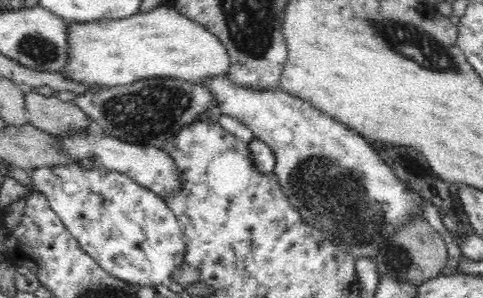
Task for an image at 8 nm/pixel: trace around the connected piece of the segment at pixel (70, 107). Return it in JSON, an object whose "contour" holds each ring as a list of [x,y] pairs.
{"contour":[[[24,88],[24,91],[29,122],[36,128],[62,136],[90,126],[88,115],[73,101],[64,102],[55,96],[46,97],[29,88]]]}

